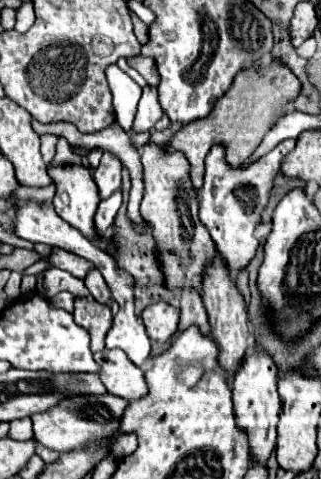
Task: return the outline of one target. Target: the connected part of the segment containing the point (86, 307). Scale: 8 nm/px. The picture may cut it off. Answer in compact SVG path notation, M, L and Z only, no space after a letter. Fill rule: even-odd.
M92 296L74 298L74 306L76 306L76 322L80 326L86 326L86 330L92 336L92 350L94 352L104 350L106 348L104 338L112 326L110 306L96 302Z

